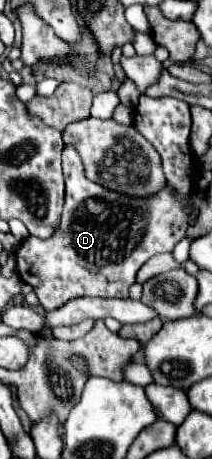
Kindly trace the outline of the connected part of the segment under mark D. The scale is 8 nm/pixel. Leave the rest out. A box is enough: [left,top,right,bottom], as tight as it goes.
[16,94,196,310]

